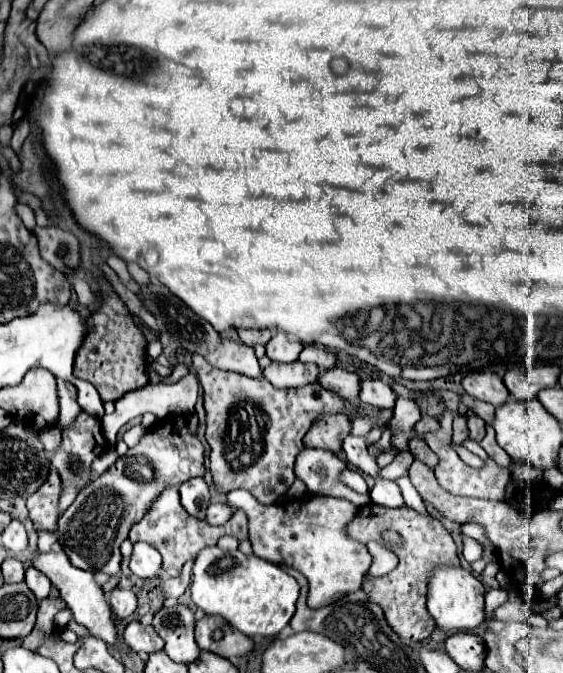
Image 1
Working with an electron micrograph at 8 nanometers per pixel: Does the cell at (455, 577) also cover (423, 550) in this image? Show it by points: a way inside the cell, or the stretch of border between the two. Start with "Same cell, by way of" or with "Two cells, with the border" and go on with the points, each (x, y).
Two cells, with the border (436, 628), (435, 621), (432, 621), (432, 616), (429, 614), (426, 605), (429, 578), (437, 566), (461, 567)

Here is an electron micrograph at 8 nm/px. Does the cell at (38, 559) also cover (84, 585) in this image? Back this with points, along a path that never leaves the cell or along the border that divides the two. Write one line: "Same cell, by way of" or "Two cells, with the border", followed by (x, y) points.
Same cell, by way of (61, 566)

